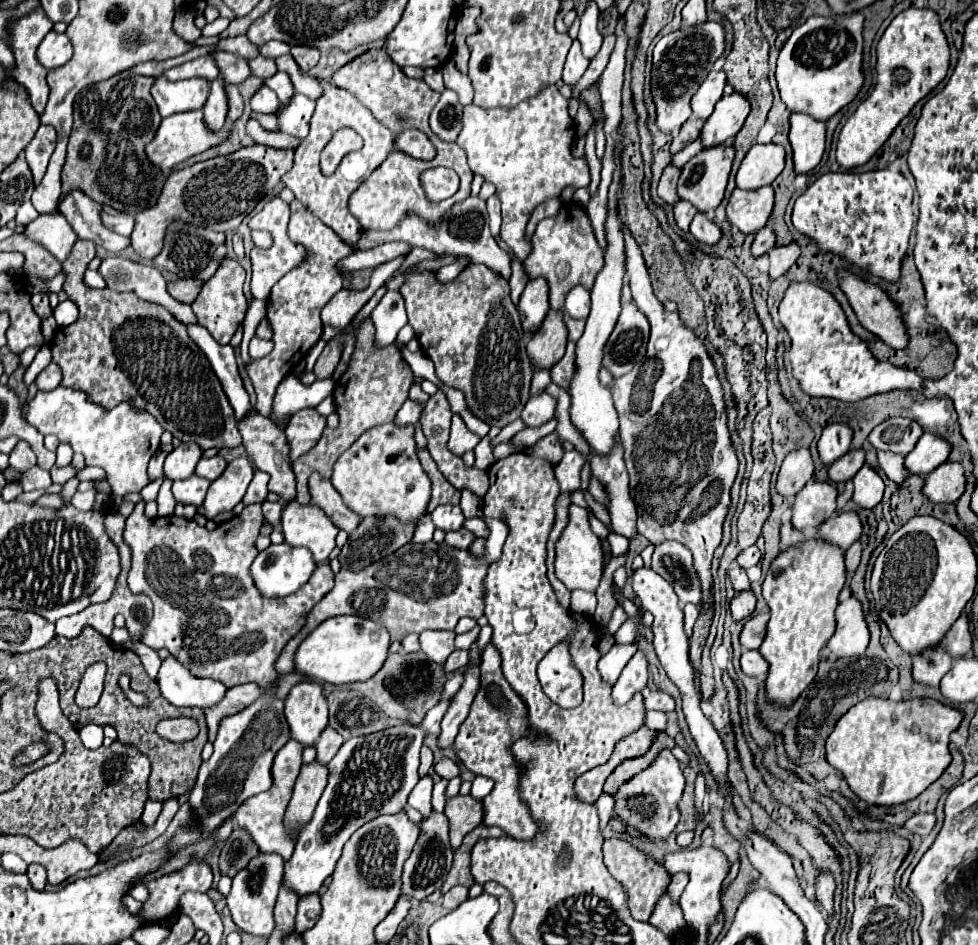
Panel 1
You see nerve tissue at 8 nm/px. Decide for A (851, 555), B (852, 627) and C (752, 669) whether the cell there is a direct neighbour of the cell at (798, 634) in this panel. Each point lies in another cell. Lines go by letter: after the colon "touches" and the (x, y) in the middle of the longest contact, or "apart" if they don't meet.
A: touches (844, 562)
B: touches (835, 624)
C: touches (763, 659)

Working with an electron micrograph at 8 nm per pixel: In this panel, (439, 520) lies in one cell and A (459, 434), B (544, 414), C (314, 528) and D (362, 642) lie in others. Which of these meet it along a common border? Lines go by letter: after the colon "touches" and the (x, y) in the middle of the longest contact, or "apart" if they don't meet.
A: apart
B: apart
C: apart
D: apart

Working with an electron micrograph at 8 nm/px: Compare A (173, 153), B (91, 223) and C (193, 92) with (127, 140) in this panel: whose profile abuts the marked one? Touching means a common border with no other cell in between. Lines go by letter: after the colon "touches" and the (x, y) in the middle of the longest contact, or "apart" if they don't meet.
A: touches (147, 156)
B: touches (85, 193)
C: touches (154, 99)

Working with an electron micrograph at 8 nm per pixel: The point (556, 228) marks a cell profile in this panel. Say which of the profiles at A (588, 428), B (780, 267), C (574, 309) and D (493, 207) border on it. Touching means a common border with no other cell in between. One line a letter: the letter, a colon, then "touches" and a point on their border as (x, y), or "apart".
A: touches (600, 271)
B: apart
C: touches (571, 289)
D: apart

